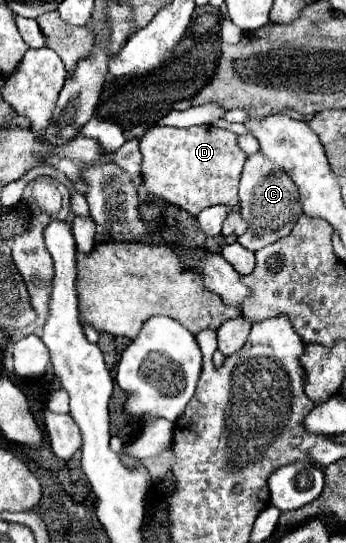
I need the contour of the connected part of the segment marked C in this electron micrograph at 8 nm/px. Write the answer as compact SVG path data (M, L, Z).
M261 152L249 156L245 162L241 184L239 184L239 198L241 198L239 212L243 220L249 224L249 230L243 236L239 236L237 242L253 252L287 236L293 230L297 218L303 214L299 204L299 192L293 180L283 170L273 168L273 164Z

